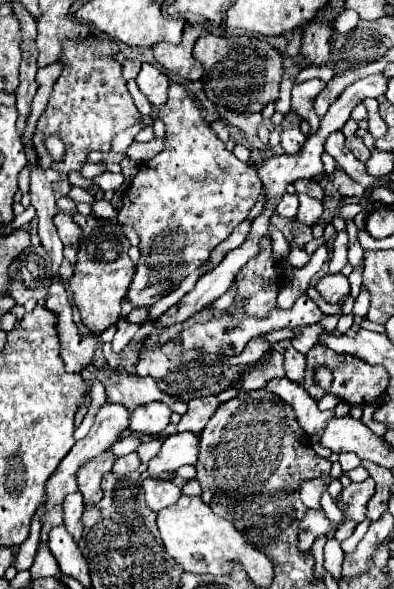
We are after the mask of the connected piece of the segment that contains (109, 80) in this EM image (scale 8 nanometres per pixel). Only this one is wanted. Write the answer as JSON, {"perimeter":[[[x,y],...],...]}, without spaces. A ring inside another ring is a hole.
{"perimeter":[[[110,39],[64,43],[60,61],[66,63],[66,67],[54,85],[46,111],[36,123],[34,145],[40,155],[42,167],[52,167],[60,173],[80,171],[90,151],[110,151],[114,135],[140,121],[142,115],[126,89],[126,81],[122,79],[122,65],[112,59],[114,53],[118,53],[118,45]],[[48,135],[58,135],[64,141],[66,153],[62,161],[54,161],[52,155],[46,151],[44,139]]]}

